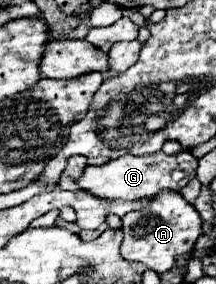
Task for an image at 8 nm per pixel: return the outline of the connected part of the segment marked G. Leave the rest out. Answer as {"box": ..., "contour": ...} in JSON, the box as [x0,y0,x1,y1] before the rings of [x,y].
{"box":[76,151,198,201],"contour":[[[162,151],[154,155],[122,155],[114,161],[108,161],[102,167],[86,167],[84,175],[76,181],[80,189],[86,193],[98,197],[98,199],[124,199],[124,201],[136,201],[144,197],[154,197],[160,189],[174,189],[180,191],[184,185],[188,185],[196,177],[196,165],[198,161],[190,151],[180,151],[176,155],[166,155]]]}

